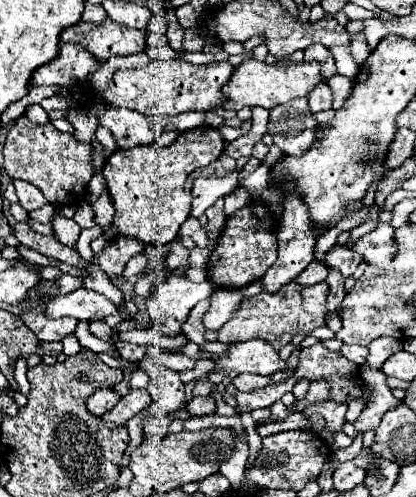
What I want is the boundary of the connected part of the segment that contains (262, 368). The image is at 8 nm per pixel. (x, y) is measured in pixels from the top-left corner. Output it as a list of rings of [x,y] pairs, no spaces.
[[[262,340],[234,342],[222,357],[215,361],[216,370],[224,374],[236,373],[264,374],[270,376],[284,368],[284,360],[278,352]]]

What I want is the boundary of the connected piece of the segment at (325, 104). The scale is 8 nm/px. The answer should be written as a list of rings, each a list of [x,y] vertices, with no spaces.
[[[320,82],[320,84],[308,94],[308,100],[310,100],[310,110],[312,110],[312,112],[330,110],[330,108],[332,108],[334,94],[332,94],[332,90],[330,90],[330,86],[328,86],[326,82]]]

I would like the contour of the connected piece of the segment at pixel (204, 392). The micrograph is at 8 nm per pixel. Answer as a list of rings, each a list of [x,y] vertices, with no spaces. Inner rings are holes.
[[[202,376],[202,378],[196,382],[194,390],[192,390],[192,396],[208,396],[210,392],[212,392],[212,388],[212,382],[210,382],[206,376]]]

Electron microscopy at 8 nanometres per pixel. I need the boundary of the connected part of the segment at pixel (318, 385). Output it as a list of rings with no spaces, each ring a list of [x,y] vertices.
[[[312,382],[312,384],[310,384],[310,390],[308,390],[308,394],[306,394],[306,398],[304,398],[304,400],[296,400],[296,406],[294,406],[292,412],[302,412],[302,408],[306,408],[306,406],[310,406],[310,404],[326,402],[326,400],[328,400],[328,398],[326,398],[328,388],[330,388],[330,386],[326,386],[326,382]]]

